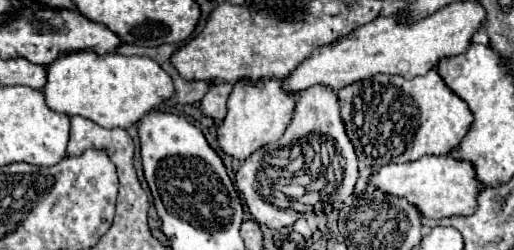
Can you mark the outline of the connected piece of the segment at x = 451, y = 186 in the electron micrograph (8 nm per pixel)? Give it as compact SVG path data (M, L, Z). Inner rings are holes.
M452 154L444 156L422 156L420 160L406 164L388 164L380 172L372 174L370 184L386 194L404 196L414 204L426 218L448 218L448 216L470 216L478 208L480 182L476 170L466 160L456 160Z

